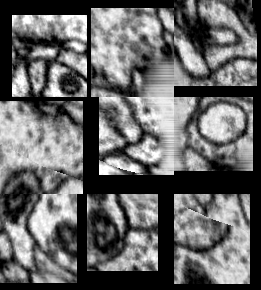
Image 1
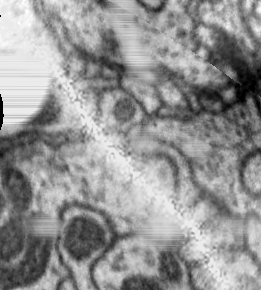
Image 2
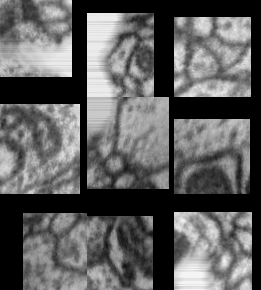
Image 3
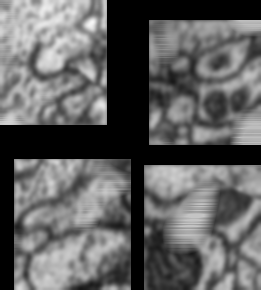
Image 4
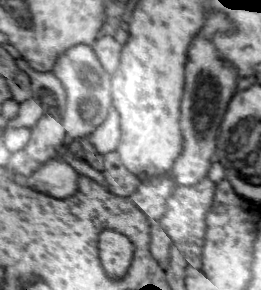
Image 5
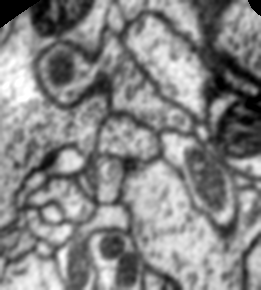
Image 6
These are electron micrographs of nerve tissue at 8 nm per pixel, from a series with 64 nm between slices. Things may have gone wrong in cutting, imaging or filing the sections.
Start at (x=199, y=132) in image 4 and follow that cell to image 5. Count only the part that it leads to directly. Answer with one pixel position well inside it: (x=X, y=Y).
(x=107, y=139)

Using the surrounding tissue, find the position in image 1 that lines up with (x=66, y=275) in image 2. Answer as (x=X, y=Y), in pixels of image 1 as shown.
(x=2, y=229)

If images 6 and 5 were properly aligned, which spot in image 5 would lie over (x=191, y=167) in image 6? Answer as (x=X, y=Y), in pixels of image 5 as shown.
(x=192, y=142)

